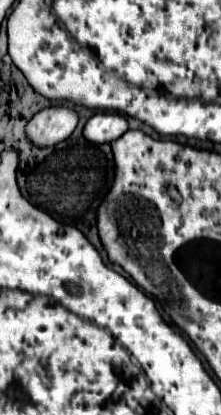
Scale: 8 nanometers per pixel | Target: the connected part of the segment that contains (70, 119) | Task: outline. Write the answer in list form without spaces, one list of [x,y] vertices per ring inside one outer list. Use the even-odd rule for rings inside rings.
[[[50,106],[34,114],[26,124],[26,138],[36,148],[64,142],[76,128],[78,114],[68,106]]]

